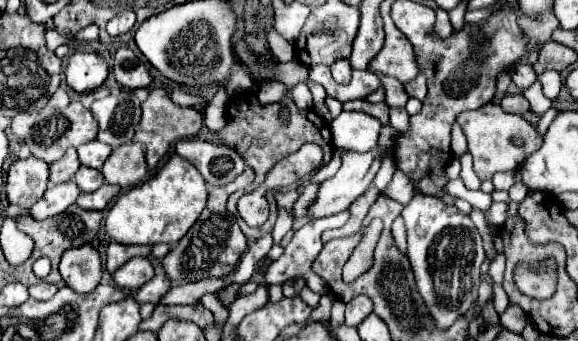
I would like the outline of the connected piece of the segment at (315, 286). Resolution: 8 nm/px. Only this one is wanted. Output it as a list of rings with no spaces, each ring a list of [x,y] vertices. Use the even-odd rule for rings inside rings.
[[[345,210],[345,212],[339,212],[339,214],[331,216],[331,218],[319,218],[319,220],[311,222],[311,224],[303,226],[301,230],[297,230],[295,236],[293,236],[293,240],[287,244],[283,256],[267,266],[267,272],[263,274],[263,276],[265,276],[265,282],[267,282],[267,284],[283,284],[283,282],[287,282],[287,280],[303,278],[308,282],[306,285],[311,290],[321,294],[321,296],[327,294],[325,282],[319,275],[312,271],[313,262],[315,262],[315,258],[319,256],[319,252],[321,252],[321,248],[323,248],[321,234],[323,234],[327,228],[339,228],[339,226],[343,226],[343,224],[347,222],[347,218],[349,218],[349,212]]]

